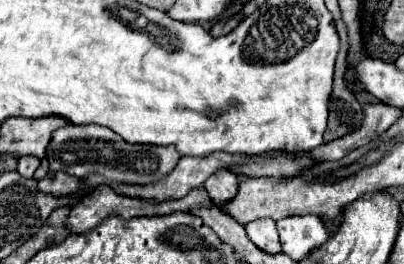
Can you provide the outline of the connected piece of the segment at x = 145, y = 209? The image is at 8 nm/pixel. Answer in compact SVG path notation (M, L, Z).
M102 185L98 189L94 189L90 195L86 195L78 205L74 205L66 217L66 227L70 233L86 233L90 231L90 227L98 225L100 221L104 221L108 215L118 213L124 219L132 219L132 217L146 217L146 215L168 215L174 211L190 211L190 207L194 205L212 205L212 201L208 199L208 195L204 195L204 189L194 189L190 191L186 197L182 199L174 199L174 201L162 201L162 203L154 203L154 201L142 201L142 199L130 199L126 195L118 195L114 189L110 189L108 185Z

